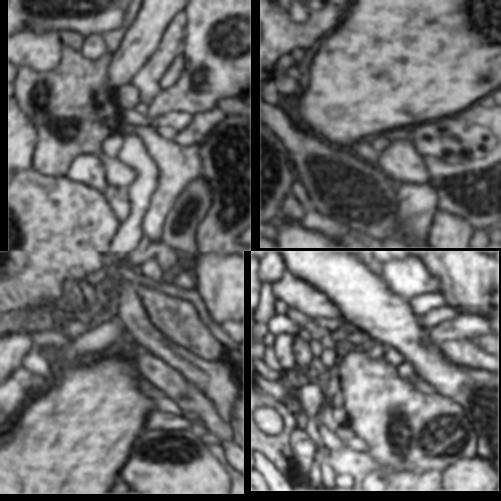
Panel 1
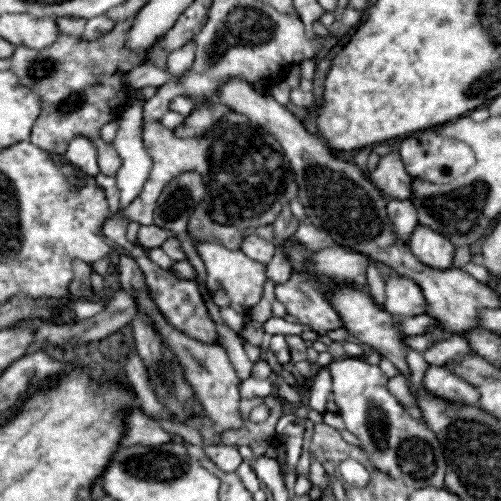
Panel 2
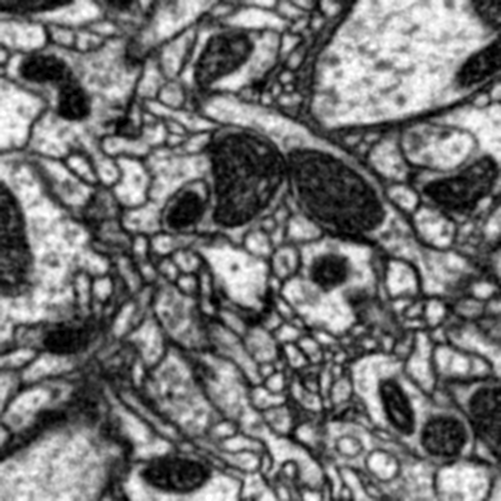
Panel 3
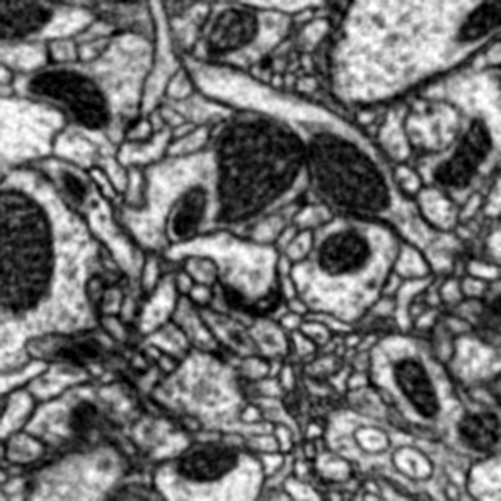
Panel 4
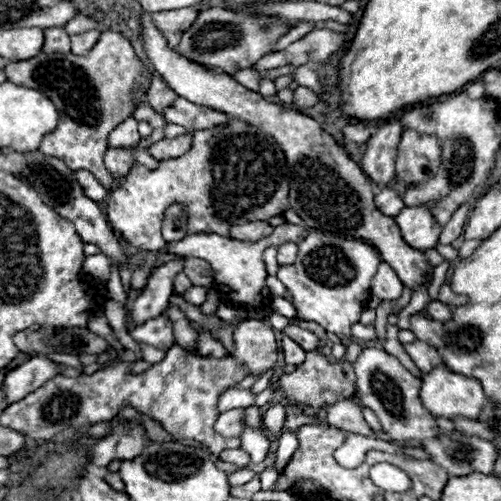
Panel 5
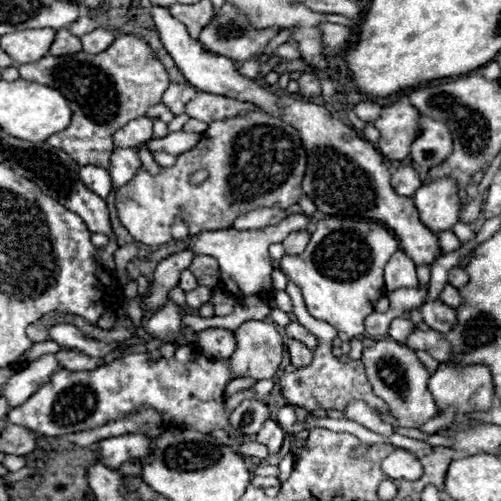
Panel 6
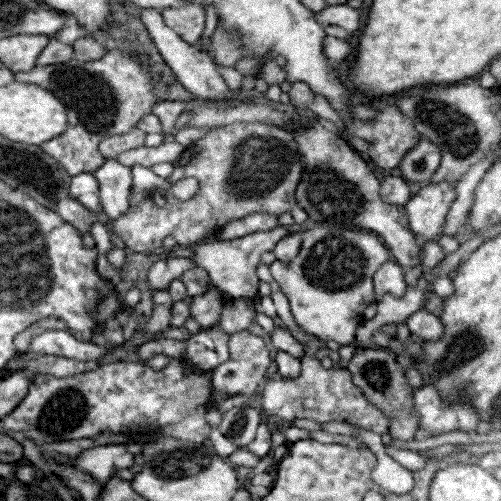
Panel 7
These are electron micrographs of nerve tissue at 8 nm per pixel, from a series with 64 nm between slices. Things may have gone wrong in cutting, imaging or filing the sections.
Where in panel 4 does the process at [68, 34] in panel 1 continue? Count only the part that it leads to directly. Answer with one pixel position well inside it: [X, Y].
[63, 51]

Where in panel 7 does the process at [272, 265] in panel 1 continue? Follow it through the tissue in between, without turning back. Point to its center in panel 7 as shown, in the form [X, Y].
[287, 251]

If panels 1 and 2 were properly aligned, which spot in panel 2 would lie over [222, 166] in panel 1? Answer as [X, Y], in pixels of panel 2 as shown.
[219, 167]

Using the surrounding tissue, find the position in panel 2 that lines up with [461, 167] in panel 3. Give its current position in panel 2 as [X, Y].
[454, 180]

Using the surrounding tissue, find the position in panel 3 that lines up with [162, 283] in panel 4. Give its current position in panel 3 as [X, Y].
[149, 274]

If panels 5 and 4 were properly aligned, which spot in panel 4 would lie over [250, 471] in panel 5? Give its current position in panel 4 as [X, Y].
[281, 455]

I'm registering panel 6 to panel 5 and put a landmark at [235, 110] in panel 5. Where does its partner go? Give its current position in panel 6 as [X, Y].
[247, 101]

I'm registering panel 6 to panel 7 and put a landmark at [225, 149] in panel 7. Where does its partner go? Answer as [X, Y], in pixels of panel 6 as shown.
[234, 140]

